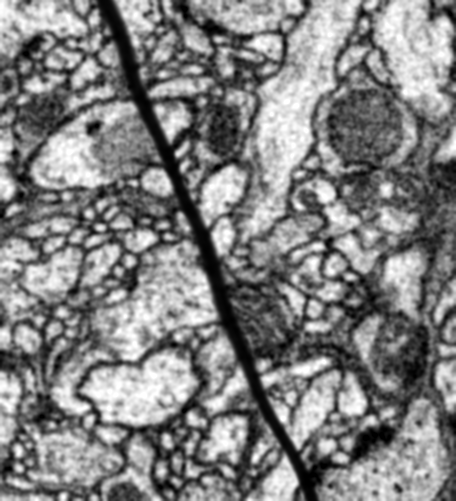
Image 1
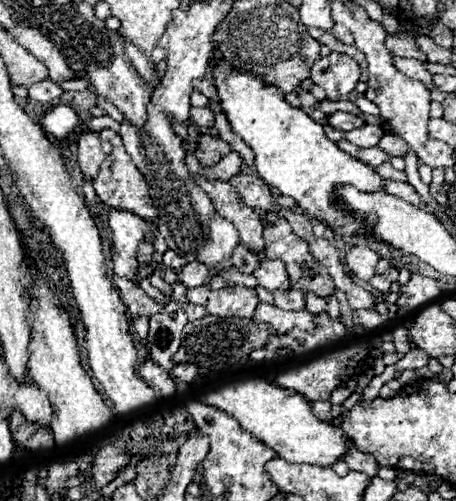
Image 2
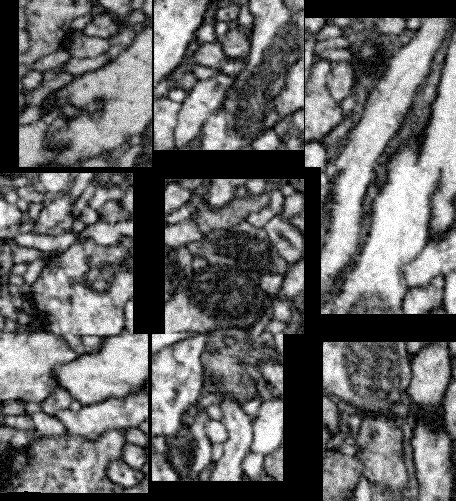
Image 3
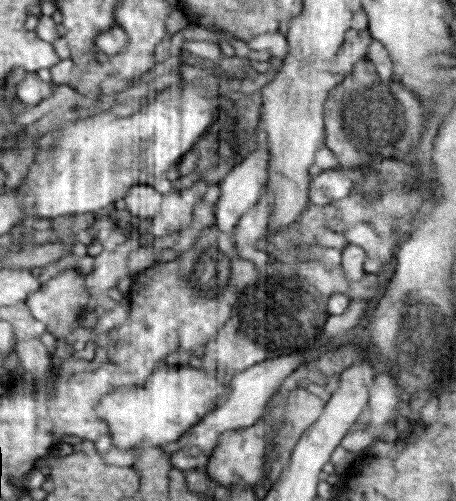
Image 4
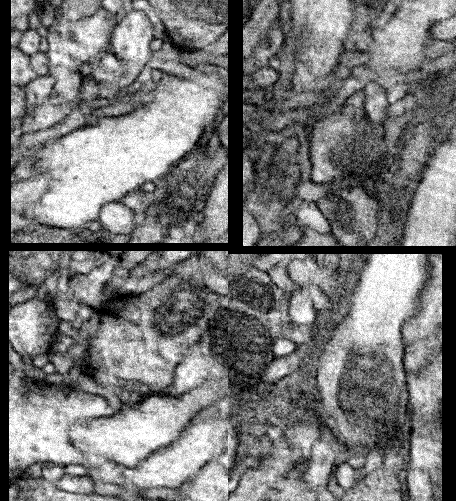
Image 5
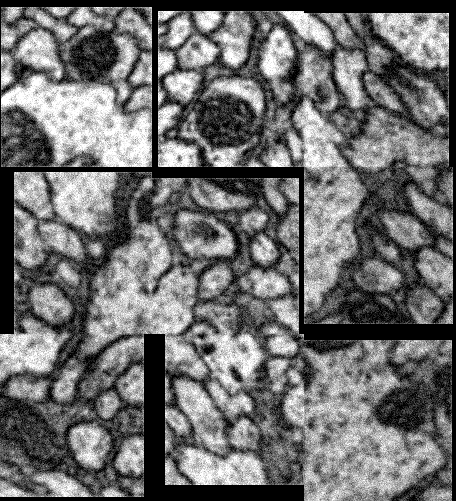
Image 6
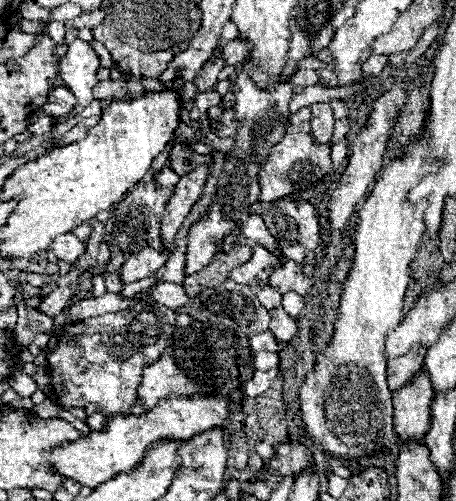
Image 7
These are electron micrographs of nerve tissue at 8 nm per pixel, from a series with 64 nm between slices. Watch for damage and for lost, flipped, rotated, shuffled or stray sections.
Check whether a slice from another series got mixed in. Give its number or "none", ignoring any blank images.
6

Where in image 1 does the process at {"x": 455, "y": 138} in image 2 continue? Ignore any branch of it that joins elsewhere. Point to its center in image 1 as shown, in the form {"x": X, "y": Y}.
{"x": 92, "y": 45}

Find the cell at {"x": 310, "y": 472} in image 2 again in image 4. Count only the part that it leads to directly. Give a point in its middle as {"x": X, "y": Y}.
{"x": 252, "y": 388}

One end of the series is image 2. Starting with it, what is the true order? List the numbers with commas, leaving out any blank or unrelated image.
2, 3, 7, 5, 4, 1

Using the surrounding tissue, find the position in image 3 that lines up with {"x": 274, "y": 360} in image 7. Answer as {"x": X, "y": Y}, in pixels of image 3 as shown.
{"x": 289, "y": 307}

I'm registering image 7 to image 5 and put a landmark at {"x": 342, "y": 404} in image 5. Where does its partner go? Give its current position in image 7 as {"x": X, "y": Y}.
{"x": 328, "y": 413}

